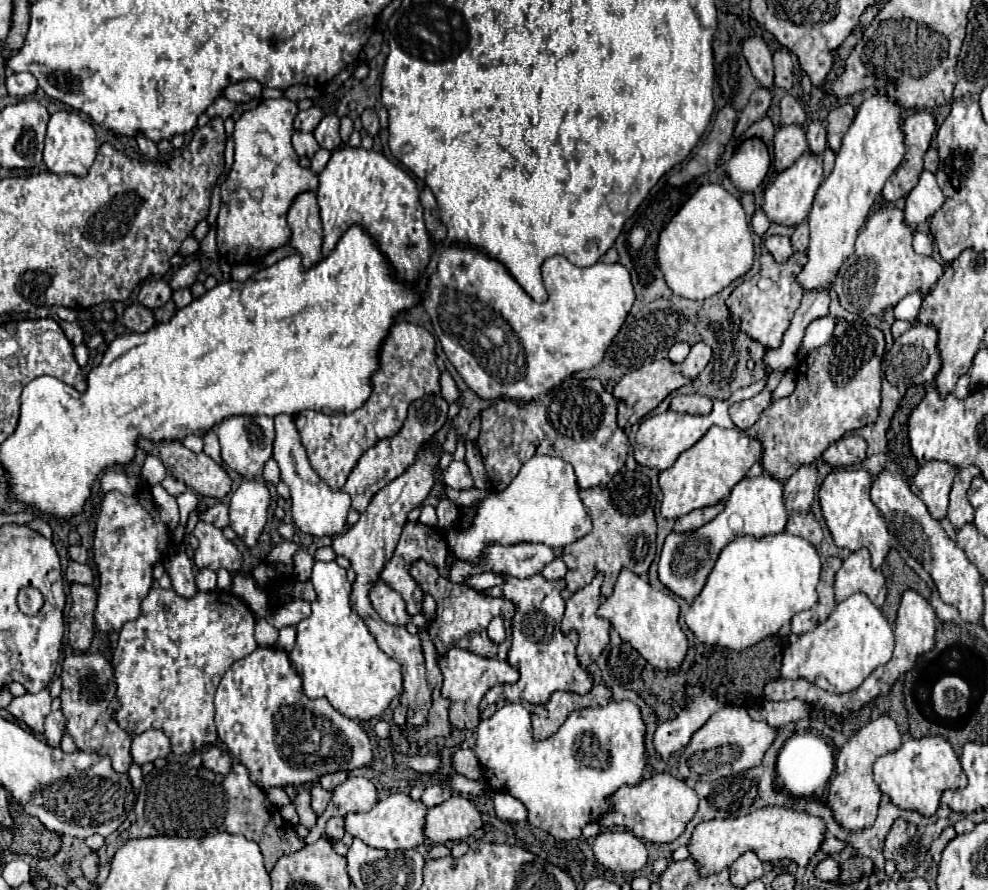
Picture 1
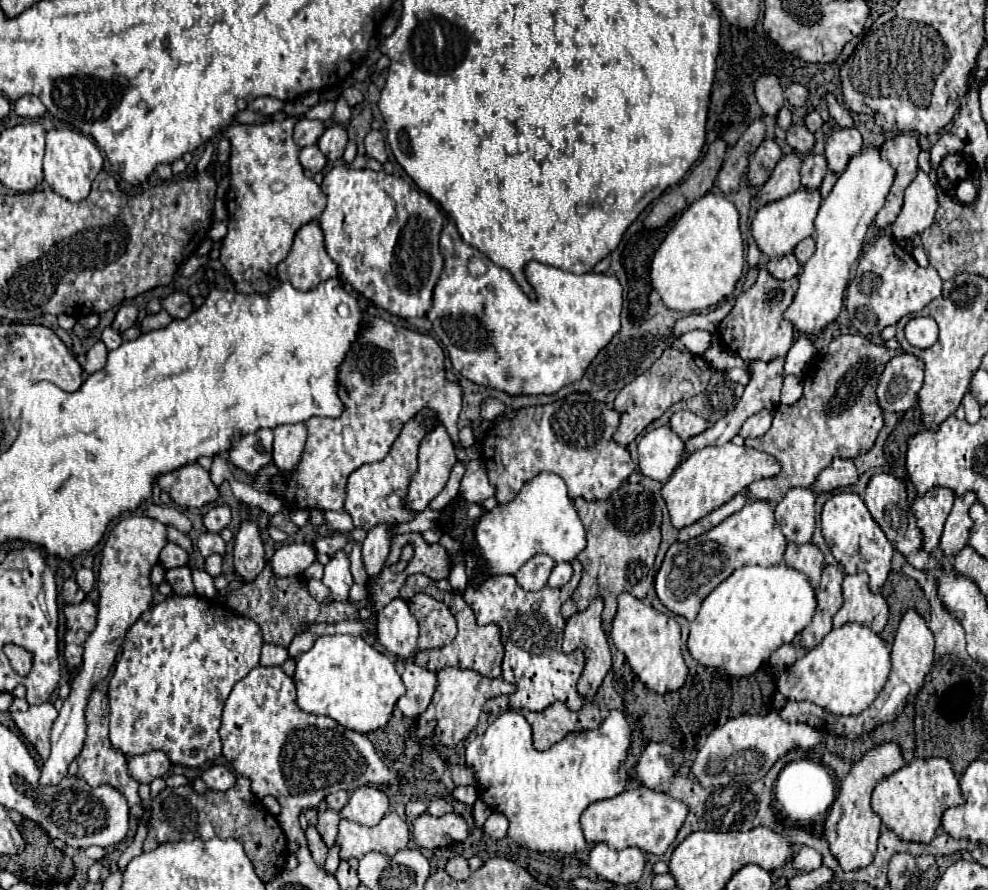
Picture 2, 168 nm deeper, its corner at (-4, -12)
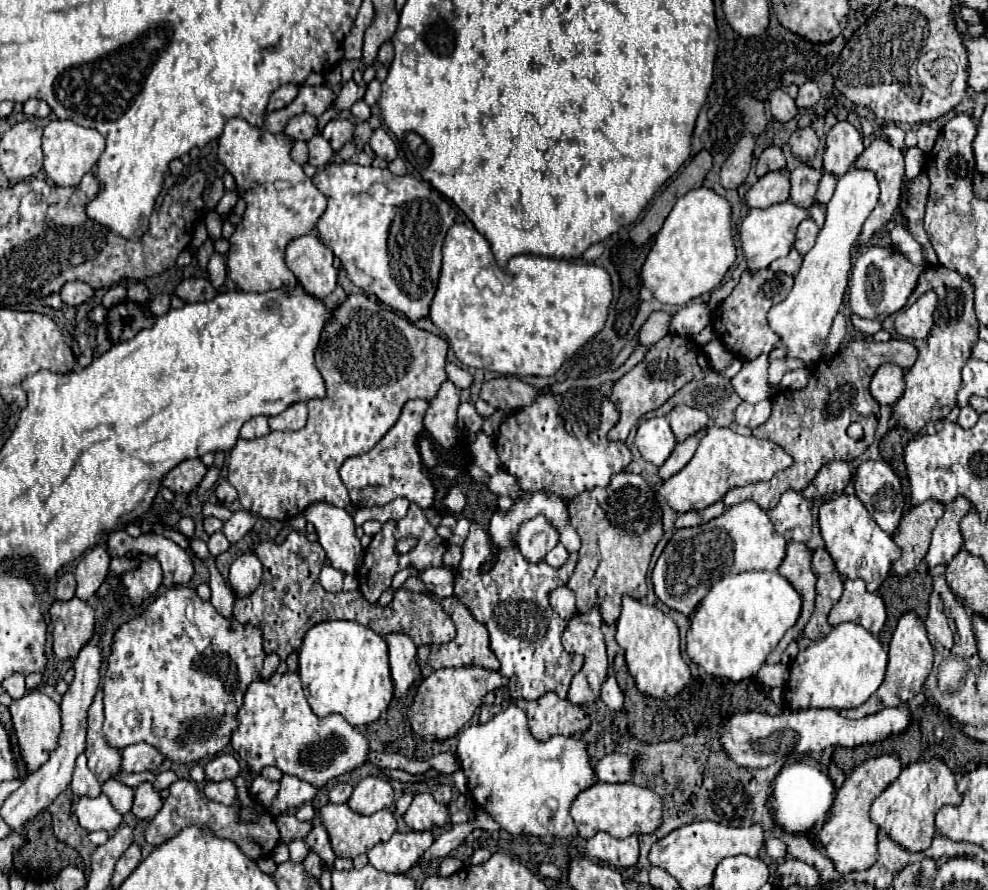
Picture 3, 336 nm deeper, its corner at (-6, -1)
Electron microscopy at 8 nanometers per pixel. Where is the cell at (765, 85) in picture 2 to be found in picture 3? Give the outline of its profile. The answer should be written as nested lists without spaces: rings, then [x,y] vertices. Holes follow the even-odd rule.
[[[775,89],[769,97],[769,103],[771,103],[771,113],[779,123],[787,123],[797,115],[797,105],[787,95],[785,89]]]

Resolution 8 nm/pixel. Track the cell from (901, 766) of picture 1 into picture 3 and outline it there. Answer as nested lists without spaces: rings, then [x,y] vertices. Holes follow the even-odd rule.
[[[933,757],[931,761],[917,761],[907,765],[901,775],[873,801],[871,821],[883,829],[897,845],[907,851],[925,851],[935,837],[935,813],[943,805],[959,805],[961,795],[949,767]]]

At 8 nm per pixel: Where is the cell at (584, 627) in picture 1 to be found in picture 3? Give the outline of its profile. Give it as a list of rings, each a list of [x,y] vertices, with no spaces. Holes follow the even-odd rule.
[[[591,609],[589,613],[577,613],[571,617],[563,631],[563,647],[567,653],[579,653],[583,655],[585,663],[583,669],[573,677],[567,699],[573,705],[593,705],[599,699],[599,691],[603,681],[607,679],[607,653],[605,653],[605,641],[601,633],[601,615],[599,609]]]

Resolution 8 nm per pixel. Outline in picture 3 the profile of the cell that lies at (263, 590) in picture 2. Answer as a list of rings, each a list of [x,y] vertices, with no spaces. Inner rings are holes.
[[[291,531],[285,543],[281,545],[261,541],[255,553],[263,563],[261,585],[249,597],[235,601],[233,617],[243,625],[259,625],[263,633],[263,651],[279,653],[281,661],[285,661],[287,655],[299,649],[307,629],[331,619],[357,621],[361,625],[371,627],[379,635],[405,633],[415,641],[417,647],[449,643],[455,637],[455,625],[451,617],[441,609],[439,601],[429,595],[397,589],[393,601],[383,607],[379,603],[371,605],[359,591],[325,591],[319,585],[319,571],[327,555],[323,553],[323,547],[319,543],[311,543],[303,533]]]

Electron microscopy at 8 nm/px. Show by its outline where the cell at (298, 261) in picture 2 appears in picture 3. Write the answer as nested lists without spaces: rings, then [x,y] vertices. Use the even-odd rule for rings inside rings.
[[[303,235],[293,239],[285,251],[285,263],[311,297],[325,299],[333,293],[337,285],[335,257],[319,237]]]

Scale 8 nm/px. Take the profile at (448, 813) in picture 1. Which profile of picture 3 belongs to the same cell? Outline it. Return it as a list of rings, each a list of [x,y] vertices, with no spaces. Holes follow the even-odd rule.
[[[417,793],[403,819],[413,831],[427,831],[449,825],[449,811],[445,805],[437,803],[431,793]]]

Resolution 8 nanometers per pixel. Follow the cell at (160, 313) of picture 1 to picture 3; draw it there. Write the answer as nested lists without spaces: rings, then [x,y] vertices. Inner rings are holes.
[[[185,279],[177,289],[175,295],[185,299],[187,303],[209,301],[217,295],[217,289],[211,285],[209,279]]]

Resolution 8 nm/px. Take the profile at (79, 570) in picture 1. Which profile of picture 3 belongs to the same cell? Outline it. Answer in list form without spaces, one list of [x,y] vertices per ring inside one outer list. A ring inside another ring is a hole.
[[[63,573],[57,581],[57,599],[59,601],[69,601],[75,597],[75,577],[73,573]]]

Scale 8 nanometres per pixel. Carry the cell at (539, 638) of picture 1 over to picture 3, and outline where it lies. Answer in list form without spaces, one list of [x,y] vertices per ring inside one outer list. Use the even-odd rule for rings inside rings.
[[[511,545],[507,549],[499,549],[493,567],[483,573],[483,569],[481,569],[481,549],[473,549],[473,547],[465,549],[463,547],[461,565],[455,571],[455,597],[459,601],[463,601],[463,605],[471,611],[471,615],[479,623],[483,623],[487,627],[489,637],[491,637],[491,651],[495,653],[495,657],[501,663],[499,673],[509,679],[507,687],[509,687],[511,699],[532,701],[538,699],[541,695],[545,695],[545,693],[549,693],[549,691],[555,691],[561,699],[565,699],[573,675],[583,667],[583,657],[581,655],[569,655],[561,645],[561,633],[563,633],[567,621],[561,619],[549,607],[549,593],[553,589],[557,589],[559,585],[565,585],[569,581],[575,565],[577,565],[577,553],[571,553],[569,561],[565,565],[561,565],[559,569],[547,565],[545,561],[539,561],[539,565],[531,565],[519,553],[519,547]]]

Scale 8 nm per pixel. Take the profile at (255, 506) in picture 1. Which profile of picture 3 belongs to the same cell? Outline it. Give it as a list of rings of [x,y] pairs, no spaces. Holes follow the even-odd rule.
[[[247,551],[241,557],[237,557],[229,571],[229,583],[235,597],[251,595],[261,583],[261,575],[263,575],[263,565],[255,553]]]

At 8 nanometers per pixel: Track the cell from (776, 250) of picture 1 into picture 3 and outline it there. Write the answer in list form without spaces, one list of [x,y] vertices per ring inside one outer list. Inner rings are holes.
[[[791,247],[789,255],[787,255],[787,257],[781,257],[781,259],[775,259],[775,261],[769,265],[769,269],[775,271],[775,273],[795,275],[795,273],[799,271],[799,267],[801,267],[801,261],[803,261],[803,259],[801,259],[801,255],[797,253],[797,249]]]

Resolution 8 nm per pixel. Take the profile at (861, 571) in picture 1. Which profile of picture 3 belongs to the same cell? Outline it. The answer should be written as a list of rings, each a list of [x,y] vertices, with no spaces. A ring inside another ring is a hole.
[[[845,579],[845,591],[833,605],[829,623],[835,627],[839,623],[851,621],[865,627],[871,635],[877,635],[883,629],[885,619],[887,615],[883,599],[875,593],[869,593],[861,579]]]

